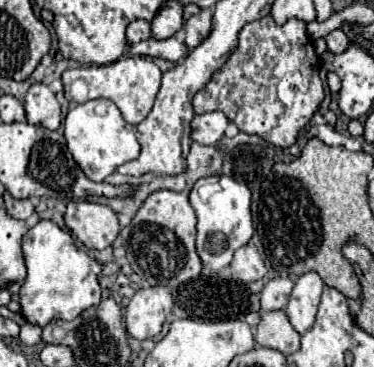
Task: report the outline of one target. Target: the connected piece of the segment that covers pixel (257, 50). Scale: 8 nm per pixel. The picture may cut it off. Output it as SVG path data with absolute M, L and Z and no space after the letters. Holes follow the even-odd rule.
M265 16L243 26L239 46L211 82L195 94L193 108L197 114L221 110L241 132L257 134L269 144L289 148L323 102L320 68L305 22L293 18L285 26L277 26L273 16ZM281 86L285 86L283 100Z

